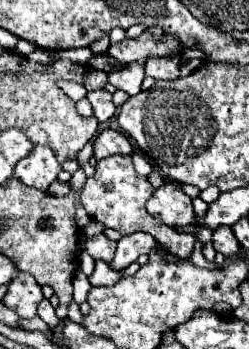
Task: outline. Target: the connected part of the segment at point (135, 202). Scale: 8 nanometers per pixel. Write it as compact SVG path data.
M110 156L110 158L96 164L96 174L94 176L86 178L86 184L84 184L84 190L82 190L82 206L86 208L90 218L94 218L96 222L102 222L104 226L114 228L120 234L132 234L132 232L138 232L138 230L148 232L162 246L166 246L172 254L176 254L180 258L186 258L196 244L194 236L186 234L186 232L178 232L176 228L164 226L162 222L154 220L144 208L146 200L152 194L154 194L154 186L150 186L148 178L142 178L142 176L136 174L130 156Z

